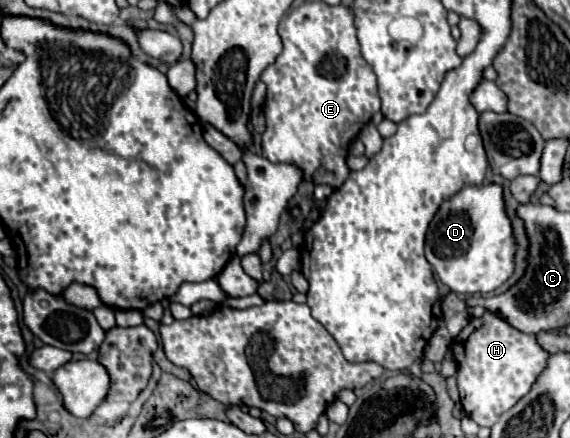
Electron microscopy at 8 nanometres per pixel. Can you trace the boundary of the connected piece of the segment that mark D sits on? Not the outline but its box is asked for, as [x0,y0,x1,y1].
[426,185,516,295]

